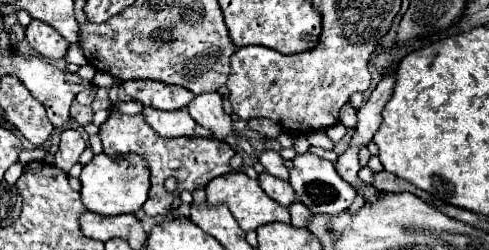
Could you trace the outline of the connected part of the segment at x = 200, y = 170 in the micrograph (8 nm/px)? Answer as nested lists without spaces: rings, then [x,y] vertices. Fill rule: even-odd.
[[[113,112],[111,118],[101,126],[99,138],[103,140],[103,152],[109,156],[123,156],[123,154],[135,152],[147,160],[151,173],[149,198],[143,204],[143,210],[147,216],[169,214],[171,202],[179,192],[183,190],[193,192],[195,188],[207,186],[207,182],[211,182],[213,178],[231,172],[229,160],[235,154],[235,150],[229,144],[217,138],[161,138],[157,132],[149,128],[149,124],[145,124],[145,118],[141,114],[127,116],[127,114]],[[167,178],[177,180],[177,190],[173,194],[165,190]]]

